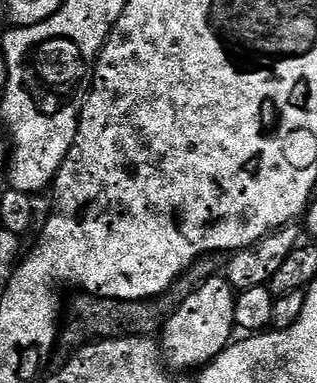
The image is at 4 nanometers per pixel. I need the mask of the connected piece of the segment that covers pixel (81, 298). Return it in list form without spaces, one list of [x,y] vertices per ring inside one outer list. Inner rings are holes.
[[[228,244],[228,252],[224,249],[203,249],[203,253],[195,253],[195,257],[191,257],[191,261],[187,261],[187,265],[183,265],[183,269],[179,269],[179,273],[175,273],[175,277],[171,277],[171,281],[167,281],[167,285],[159,289],[159,293],[147,293],[147,297],[111,297],[111,293],[79,286],[72,288],[71,295],[67,297],[63,291],[64,282],[53,279],[49,287],[49,295],[51,296],[51,308],[59,317],[57,323],[59,339],[57,349],[47,349],[47,358],[54,358],[58,353],[58,356],[61,355],[60,358],[66,359],[75,350],[82,349],[88,342],[108,341],[111,337],[151,337],[158,334],[164,324],[161,318],[155,317],[155,313],[163,313],[159,305],[171,305],[178,309],[185,294],[198,284],[199,279],[196,279],[195,276],[199,272],[207,275],[218,270],[215,268],[219,264],[219,268],[224,264],[228,254],[233,254],[237,250],[236,246]],[[147,301],[157,301],[159,305],[145,305]]]

